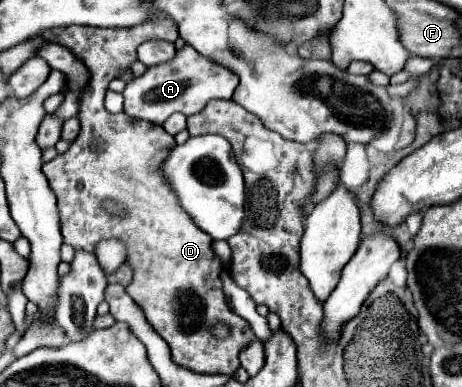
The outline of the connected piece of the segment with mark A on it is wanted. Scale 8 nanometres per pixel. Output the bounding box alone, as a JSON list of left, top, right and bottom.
[124,46,238,124]

